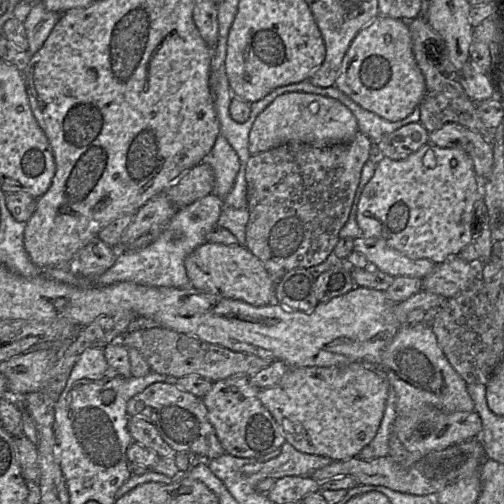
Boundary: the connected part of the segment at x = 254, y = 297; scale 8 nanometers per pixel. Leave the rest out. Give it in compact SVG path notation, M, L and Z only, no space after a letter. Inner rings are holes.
M204 242L185 259L190 286L224 298L241 300L253 306L266 306L274 302L275 282L262 262L244 245L224 245Z

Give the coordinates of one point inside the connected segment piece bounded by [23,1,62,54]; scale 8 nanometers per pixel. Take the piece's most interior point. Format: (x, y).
(40, 21)

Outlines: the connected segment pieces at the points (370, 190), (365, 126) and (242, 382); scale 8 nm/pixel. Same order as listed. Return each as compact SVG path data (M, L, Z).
M429 142L417 151L409 154L406 158L394 160L384 156L378 161L373 176L361 192L357 205L356 220L363 237L381 239L388 246L396 249L409 258L428 259L435 264L441 264L451 257L458 256L462 249L473 243L472 218L474 215L474 205L480 198L483 198L482 182L475 174L471 157L460 148L442 148Z
M309 79L285 85L291 86L290 92L302 91L307 93L319 94L339 100L347 108L351 110L357 119L358 128L361 132L367 135L373 142L378 142L382 136L390 133L400 127L411 123L420 121L420 109L415 108L413 112L402 120L395 122L388 121L376 113L364 109L359 104L354 102L350 97L339 90L335 85L329 87L319 87L313 85Z
M249 376L230 377L213 382L210 391L202 397L202 401L207 409L207 418L227 454L239 458L258 459L277 449L279 450L286 442L279 425L260 402L258 389L250 383Z

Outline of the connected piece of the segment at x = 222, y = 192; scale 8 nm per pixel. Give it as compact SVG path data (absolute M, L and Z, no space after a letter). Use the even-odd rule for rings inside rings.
M219 134L205 161L213 170L213 193L223 200L234 186L240 168L239 157L226 138Z

